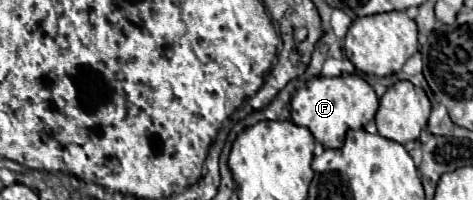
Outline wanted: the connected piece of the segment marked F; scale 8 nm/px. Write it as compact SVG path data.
M338 76L338 78L312 78L294 94L292 102L292 120L298 126L304 126L324 148L340 148L348 130L366 128L374 120L378 110L378 96L372 86L360 76Z

